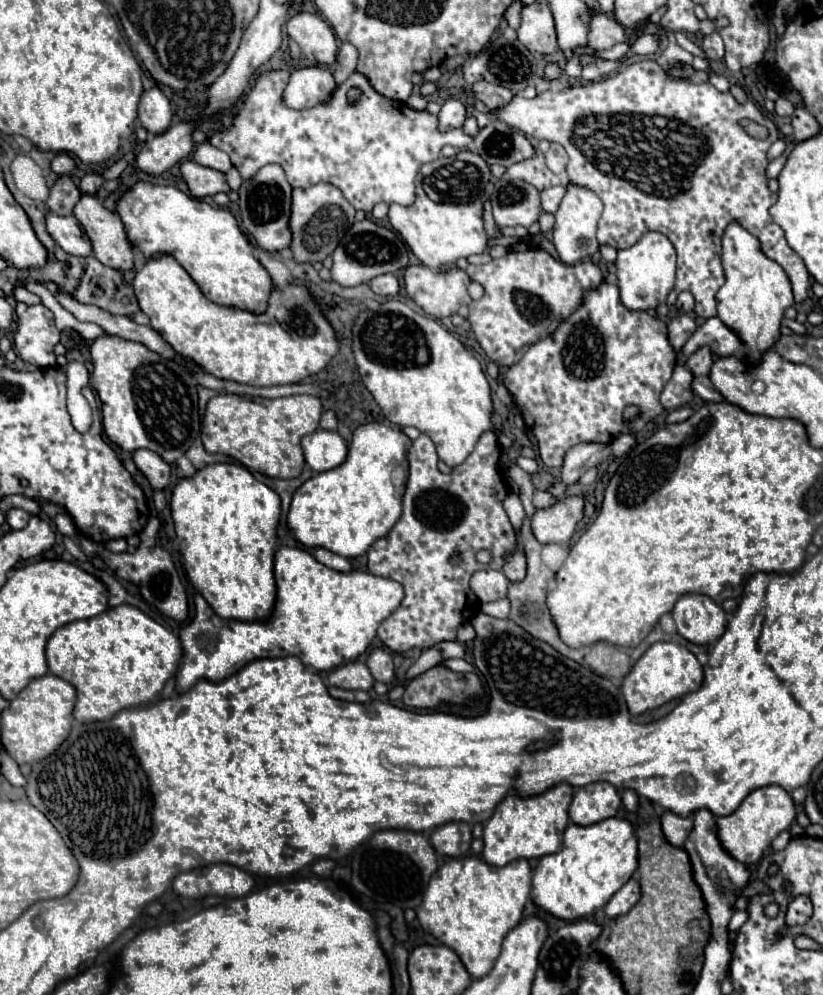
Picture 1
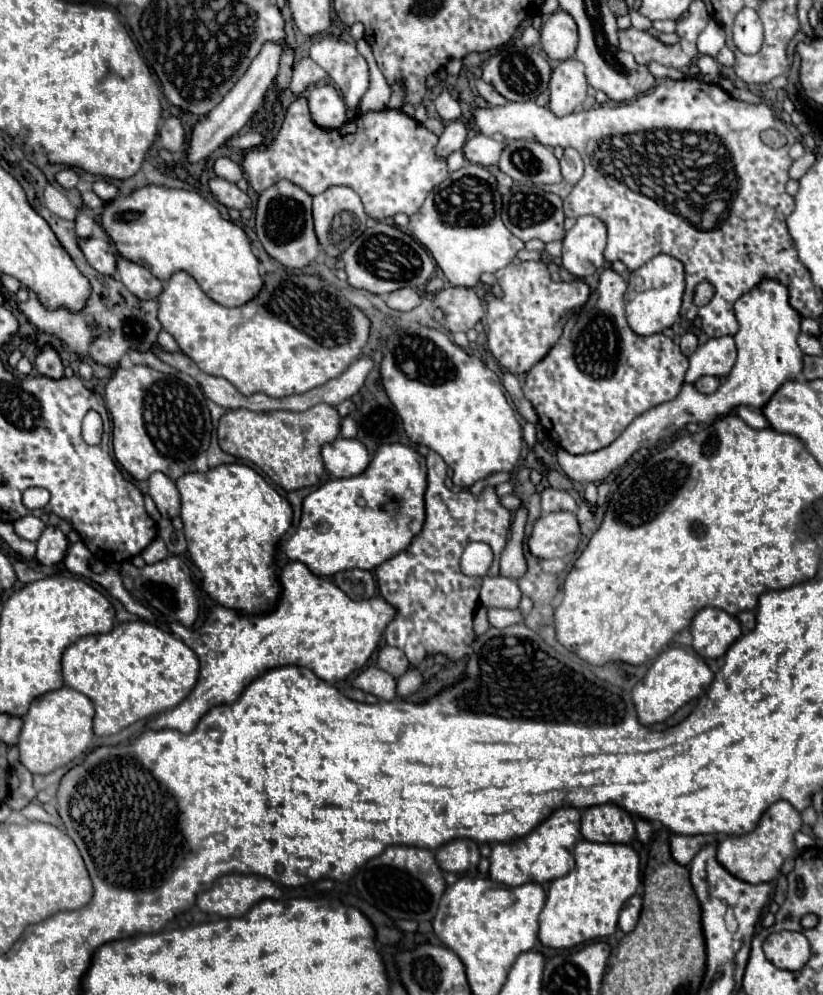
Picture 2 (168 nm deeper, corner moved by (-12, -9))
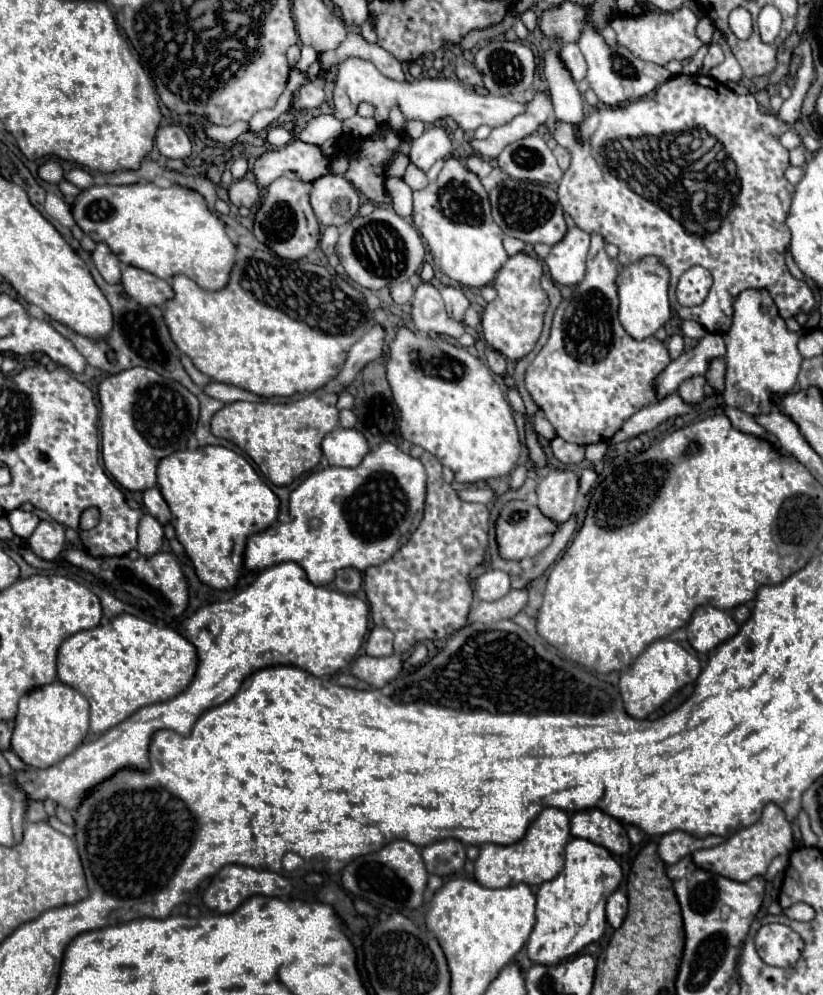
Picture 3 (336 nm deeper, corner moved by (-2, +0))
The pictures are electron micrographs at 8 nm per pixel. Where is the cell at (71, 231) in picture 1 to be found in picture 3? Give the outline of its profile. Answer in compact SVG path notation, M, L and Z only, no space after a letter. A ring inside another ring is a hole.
M98 244L98 246L96 246L96 250L92 252L92 260L94 260L98 272L102 274L102 278L104 278L108 284L120 282L120 278L122 278L120 260L118 260L118 280L116 280L116 254L112 254L112 250L110 250L106 244Z

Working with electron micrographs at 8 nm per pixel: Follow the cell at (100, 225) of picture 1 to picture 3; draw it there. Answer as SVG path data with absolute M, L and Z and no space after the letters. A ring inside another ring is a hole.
M132 266L122 268L122 286L126 294L142 306L162 306L166 300L174 298L174 290L166 280Z

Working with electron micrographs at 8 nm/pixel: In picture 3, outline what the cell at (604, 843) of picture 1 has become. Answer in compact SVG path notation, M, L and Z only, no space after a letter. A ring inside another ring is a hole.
M582 838L568 842L562 874L564 876L544 882L536 894L536 926L528 938L526 952L532 962L542 966L556 966L556 962L572 958L604 934L606 898L622 880L616 858L606 848Z

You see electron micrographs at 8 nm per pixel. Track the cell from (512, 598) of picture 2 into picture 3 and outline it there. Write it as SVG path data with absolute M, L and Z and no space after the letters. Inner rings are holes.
M486 570L474 580L474 592L480 600L498 600L510 590L510 576L502 570Z

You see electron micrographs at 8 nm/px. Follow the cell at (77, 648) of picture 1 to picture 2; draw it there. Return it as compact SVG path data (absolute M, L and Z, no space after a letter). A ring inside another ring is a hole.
M128 621L118 623L108 633L88 635L72 643L62 657L62 675L64 685L104 707L120 727L128 727L138 719L174 709L196 685L198 657L171 632L146 621Z

